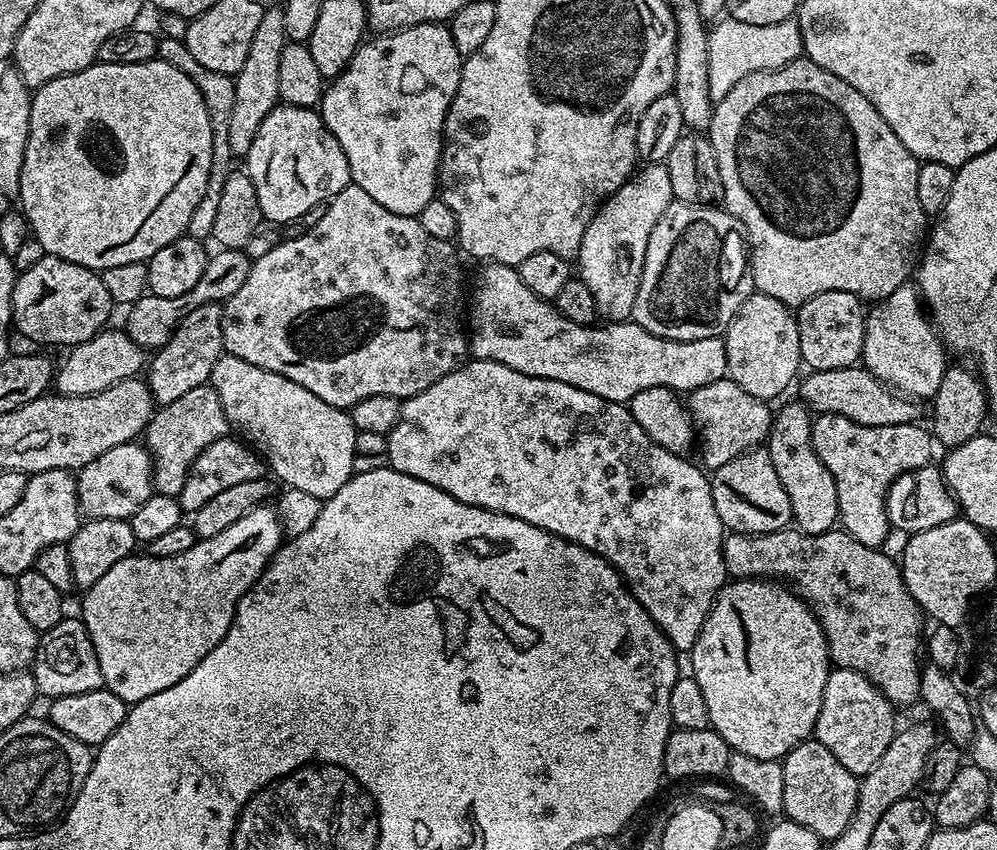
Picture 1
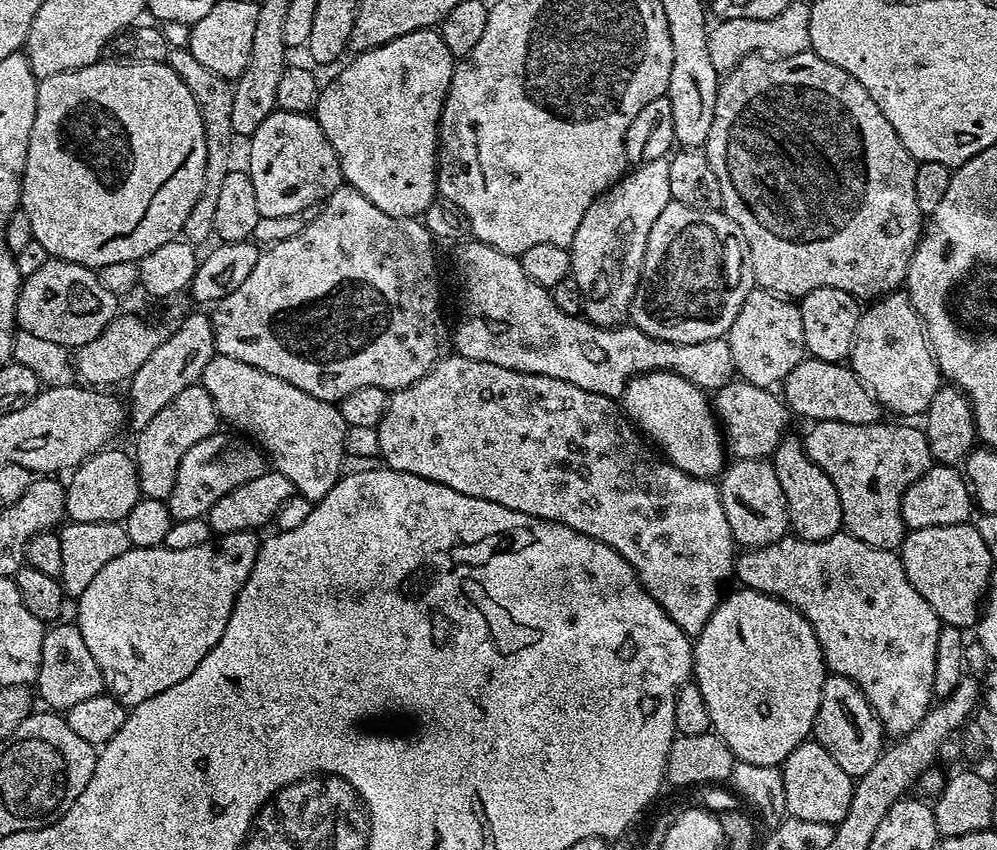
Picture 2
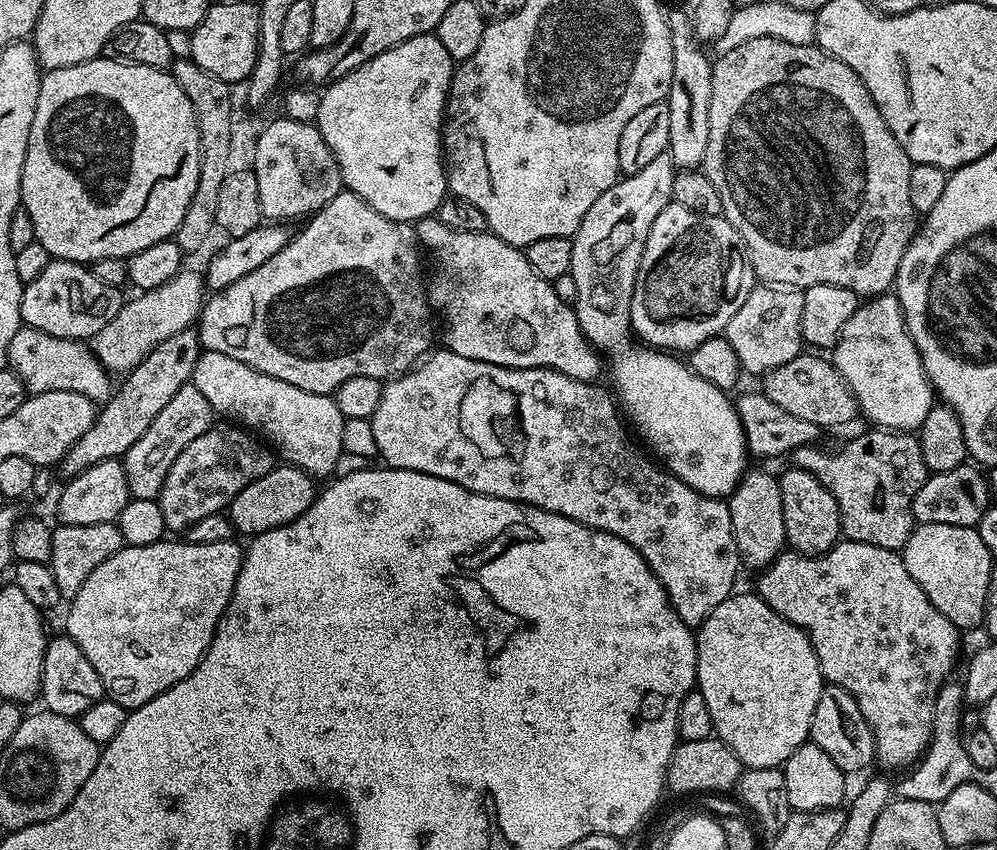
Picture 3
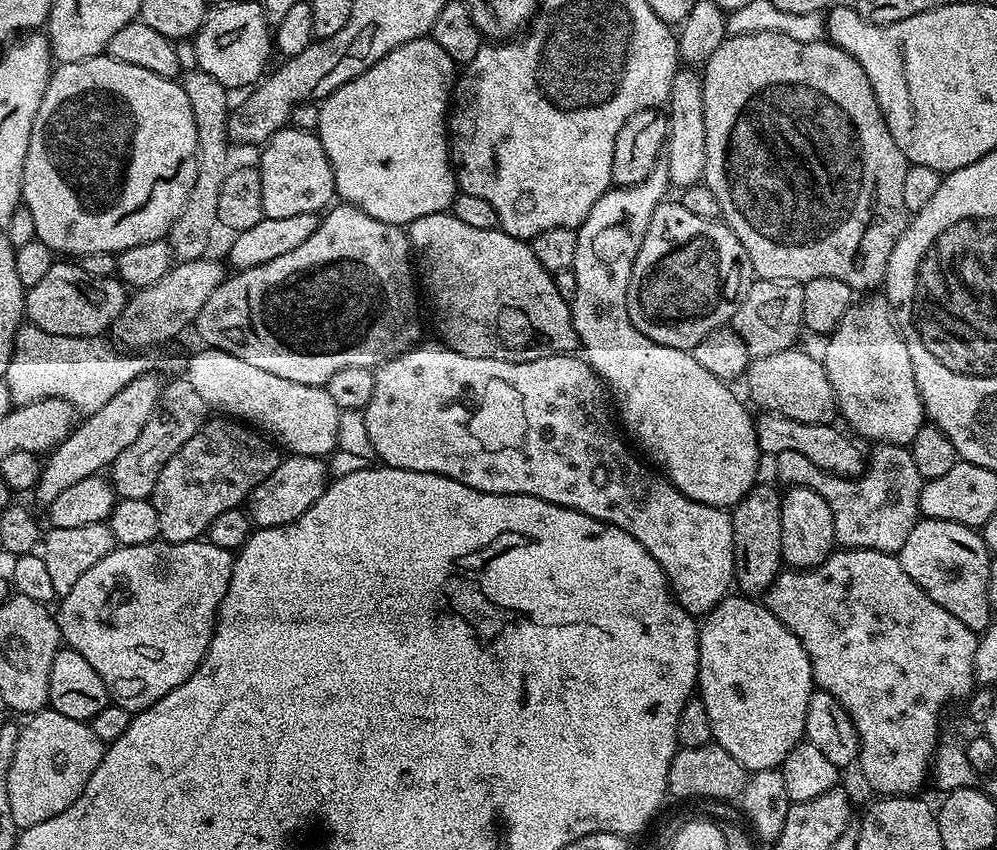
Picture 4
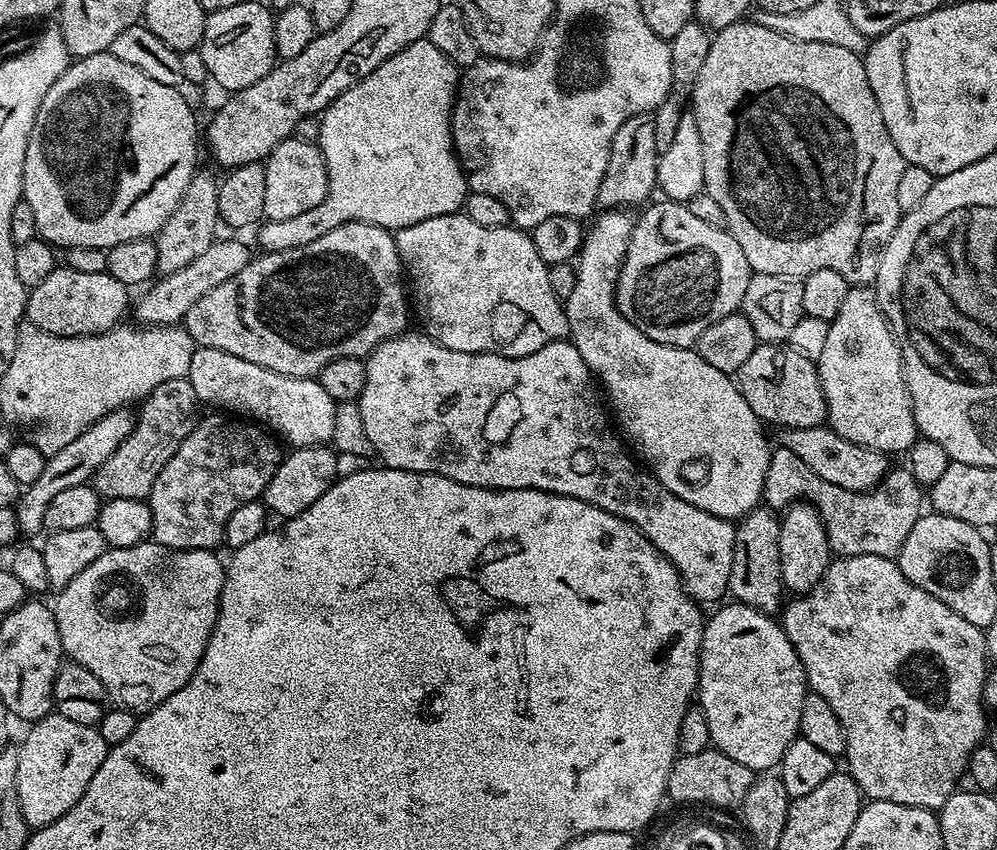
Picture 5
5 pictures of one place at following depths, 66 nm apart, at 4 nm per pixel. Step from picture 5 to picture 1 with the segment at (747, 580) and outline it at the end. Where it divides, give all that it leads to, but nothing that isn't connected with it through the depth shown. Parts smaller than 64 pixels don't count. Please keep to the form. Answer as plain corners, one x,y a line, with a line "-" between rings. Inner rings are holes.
763,447
743,452
726,466
715,469
710,476
714,494
714,510
722,518
728,532
773,532
789,527
793,523
792,507
778,474
770,462
770,454

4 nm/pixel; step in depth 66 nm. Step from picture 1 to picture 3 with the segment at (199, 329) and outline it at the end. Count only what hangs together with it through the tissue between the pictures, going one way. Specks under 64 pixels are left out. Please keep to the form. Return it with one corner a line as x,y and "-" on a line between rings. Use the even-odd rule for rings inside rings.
195,327
174,334
174,338
166,338
162,346
155,348
138,367
127,373
125,380
128,381
103,401
92,429
64,455
58,465
59,471
64,471
65,477
71,478
98,462
124,457
126,450
130,450
130,446
134,446
134,442
146,434
150,422
154,422
166,402
178,394
183,384
191,381
201,351
200,337

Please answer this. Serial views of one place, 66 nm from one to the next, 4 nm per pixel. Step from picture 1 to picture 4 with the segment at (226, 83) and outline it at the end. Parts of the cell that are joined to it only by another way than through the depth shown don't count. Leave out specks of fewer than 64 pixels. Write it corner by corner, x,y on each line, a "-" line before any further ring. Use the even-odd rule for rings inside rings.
198,67
185,71
182,83
186,90
186,98
190,98
190,110
194,110
198,146
196,147
196,177
194,186
190,186
190,198
186,198
186,206
182,214
178,214
166,237
168,245
172,247
173,257
177,261
198,260
207,253
204,251
212,240
212,228
217,227
218,198
222,191
222,182
230,170
230,163
228,164
229,89
224,88
222,82
218,82
211,74
206,74

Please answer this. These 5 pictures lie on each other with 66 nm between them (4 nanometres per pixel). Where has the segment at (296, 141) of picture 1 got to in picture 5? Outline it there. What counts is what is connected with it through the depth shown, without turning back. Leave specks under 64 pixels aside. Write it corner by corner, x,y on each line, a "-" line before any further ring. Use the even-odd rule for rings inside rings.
289,138
283,140
263,161
266,170
265,217
270,221
282,222
286,218
298,218
306,210
314,210
328,193
328,175
324,155
316,144

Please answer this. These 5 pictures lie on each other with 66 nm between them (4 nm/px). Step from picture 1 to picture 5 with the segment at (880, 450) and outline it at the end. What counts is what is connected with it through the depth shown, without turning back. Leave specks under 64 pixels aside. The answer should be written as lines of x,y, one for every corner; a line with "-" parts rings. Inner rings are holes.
776,446
771,449
764,483
763,503
773,510
783,510
790,504
807,502
820,512
826,526
826,536
837,557
858,554
878,554
889,558
899,557
902,542
914,530
914,522
922,515
920,508
922,486
907,467
893,467
883,482
869,492
851,492
826,482
814,474
798,454

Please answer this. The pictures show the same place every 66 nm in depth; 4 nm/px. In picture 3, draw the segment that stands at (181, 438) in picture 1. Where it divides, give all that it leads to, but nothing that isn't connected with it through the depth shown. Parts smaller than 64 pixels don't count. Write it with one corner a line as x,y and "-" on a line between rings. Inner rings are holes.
191,382
183,384
178,394
174,394
174,398
170,398
170,402
166,402
165,408
156,415
154,422
150,422
146,434
142,434
142,438
138,438
138,442
134,442
134,446
130,446
122,457
129,497
133,500
157,499
162,482
166,482
166,474
170,474
170,466
174,466
174,458
178,458
178,454
182,454
182,450
186,450
186,446
198,438
198,434
213,427
212,419
214,413
210,402
206,402
206,398

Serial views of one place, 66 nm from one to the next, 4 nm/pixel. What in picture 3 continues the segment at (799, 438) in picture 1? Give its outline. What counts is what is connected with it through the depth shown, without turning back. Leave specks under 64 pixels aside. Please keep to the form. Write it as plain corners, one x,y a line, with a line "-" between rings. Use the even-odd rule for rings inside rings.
788,466
784,473
779,473
778,479
782,490
782,518
786,526
784,538
787,547
804,556
821,556
831,550
842,536
834,494
830,494
830,490
826,490
814,474
795,466

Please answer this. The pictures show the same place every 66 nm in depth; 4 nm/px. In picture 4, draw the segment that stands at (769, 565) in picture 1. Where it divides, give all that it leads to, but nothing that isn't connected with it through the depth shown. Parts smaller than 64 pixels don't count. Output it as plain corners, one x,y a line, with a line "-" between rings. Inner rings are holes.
841,547
833,551
832,555
826,558
816,568
805,568
803,570
782,570
776,576
776,581
763,593
762,602
802,642
806,654
810,658
812,667
812,678
815,687
821,692
828,692
850,714
850,718
856,727
856,733
860,739
860,754
858,757
858,769
864,775
864,780
881,797
885,796
911,796
919,793
924,780
929,779
932,767
932,757
936,754
936,745
942,735
940,728
940,715
944,707
951,700
963,701
974,688
974,654
978,643
977,633
971,632
950,610
942,610
938,602
934,602
911,578
902,570
899,559
893,553
879,552
873,548
846,548

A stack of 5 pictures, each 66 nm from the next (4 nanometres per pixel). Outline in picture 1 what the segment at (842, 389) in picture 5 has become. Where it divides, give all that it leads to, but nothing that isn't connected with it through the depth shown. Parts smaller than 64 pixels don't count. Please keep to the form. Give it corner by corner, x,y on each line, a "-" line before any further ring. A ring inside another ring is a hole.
912,282
898,286
894,294
873,308
876,309
873,312
871,309
864,317
863,367
883,384
909,398
931,398
942,382
946,348
922,307
919,287

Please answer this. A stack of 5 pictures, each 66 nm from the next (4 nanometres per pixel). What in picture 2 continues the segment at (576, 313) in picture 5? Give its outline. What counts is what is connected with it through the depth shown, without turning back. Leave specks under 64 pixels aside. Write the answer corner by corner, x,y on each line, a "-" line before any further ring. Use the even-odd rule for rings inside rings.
662,159
633,167
631,171
620,177
620,181
615,186
606,189
593,202
590,210
586,210
582,223
578,225
578,234
574,234
570,245
571,275
578,282
578,290
582,290
584,303
582,315
585,320
597,324
599,328
614,328
623,325
629,319
632,299
638,290
638,282
642,274
650,230
654,222
658,222
658,214
666,210
671,200
673,199
670,194
670,166
667,159
-
644,372
633,376
626,386
622,408
629,421
671,464
678,466
678,470
699,480
716,478
723,473
726,437
704,389
673,372

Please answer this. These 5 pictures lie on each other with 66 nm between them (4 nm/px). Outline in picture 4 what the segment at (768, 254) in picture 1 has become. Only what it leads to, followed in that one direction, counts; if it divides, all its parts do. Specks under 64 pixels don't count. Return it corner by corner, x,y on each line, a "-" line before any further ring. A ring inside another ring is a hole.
781,32
728,36
702,65
702,110
706,118
706,166
702,182
714,193
714,198
718,198
723,223
736,235
738,242
746,246
752,271
759,279
807,282
814,278
838,278
838,282
846,282
846,286
860,294
871,293
868,292
871,288
879,289
883,285
890,254
910,219
902,195
909,163
886,126
886,118
878,106
878,98
874,98
866,70
862,70
851,54
827,39
798,42
798,38
790,38

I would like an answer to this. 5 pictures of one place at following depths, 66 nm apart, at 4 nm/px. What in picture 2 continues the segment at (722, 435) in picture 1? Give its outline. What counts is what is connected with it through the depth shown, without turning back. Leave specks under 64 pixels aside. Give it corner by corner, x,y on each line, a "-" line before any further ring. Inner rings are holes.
739,378
733,379
731,384
722,386
714,393
714,411
722,425
727,447
738,460
762,460
771,457
789,431
790,413
783,399
775,391
754,386

